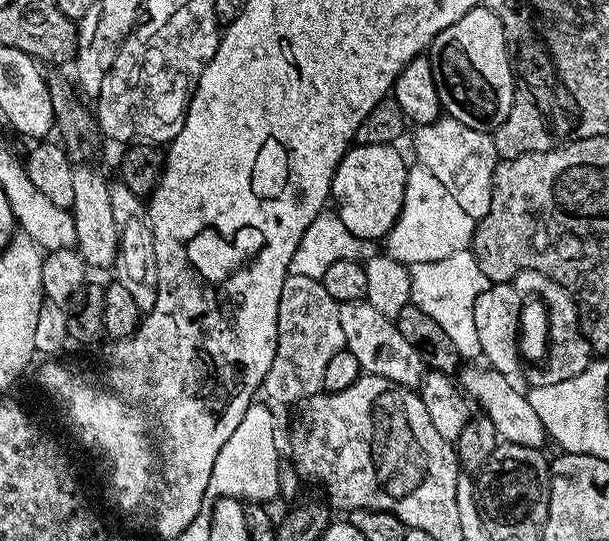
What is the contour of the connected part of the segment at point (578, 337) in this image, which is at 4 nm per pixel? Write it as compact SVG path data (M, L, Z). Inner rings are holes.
M520 270L512 281L516 290L523 295L537 297L546 304L551 311L562 311L562 319L554 319L550 323L550 335L548 348L554 351L554 359L545 356L537 363L529 364L526 368L526 381L529 388L542 388L544 385L556 385L560 381L570 380L587 370L593 358L593 351L588 341L578 329L578 307L574 299L562 286L551 278L535 270ZM546 361L550 367L546 367Z

